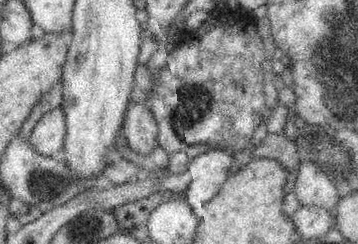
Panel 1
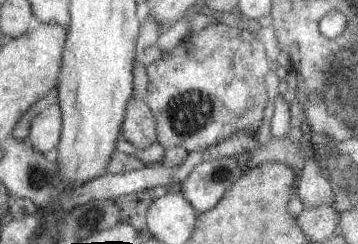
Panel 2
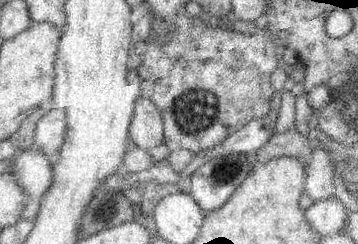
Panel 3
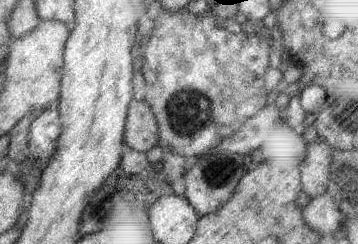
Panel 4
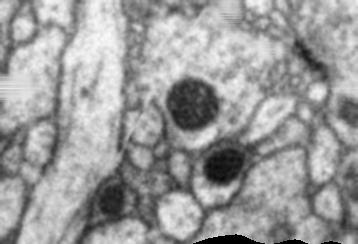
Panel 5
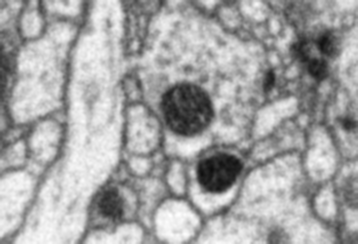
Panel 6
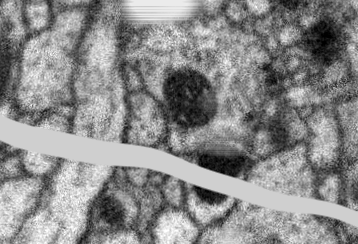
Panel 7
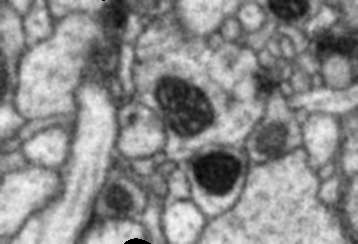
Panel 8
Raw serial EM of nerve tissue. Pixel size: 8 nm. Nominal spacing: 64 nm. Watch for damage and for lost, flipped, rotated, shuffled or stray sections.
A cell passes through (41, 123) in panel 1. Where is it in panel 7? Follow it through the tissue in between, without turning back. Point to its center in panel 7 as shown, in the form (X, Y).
(41, 159)

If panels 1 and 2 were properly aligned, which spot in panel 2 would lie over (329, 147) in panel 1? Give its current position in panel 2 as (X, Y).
(331, 154)

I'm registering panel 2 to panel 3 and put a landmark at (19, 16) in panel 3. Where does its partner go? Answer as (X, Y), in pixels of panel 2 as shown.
(25, 14)

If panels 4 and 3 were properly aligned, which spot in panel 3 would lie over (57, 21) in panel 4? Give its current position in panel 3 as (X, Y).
(51, 23)

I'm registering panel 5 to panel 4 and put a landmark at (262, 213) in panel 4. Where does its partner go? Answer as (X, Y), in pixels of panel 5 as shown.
(267, 207)

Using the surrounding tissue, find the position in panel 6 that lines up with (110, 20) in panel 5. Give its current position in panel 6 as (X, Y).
(115, 14)

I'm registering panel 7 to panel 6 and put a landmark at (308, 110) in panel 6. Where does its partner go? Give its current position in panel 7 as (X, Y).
(311, 102)

